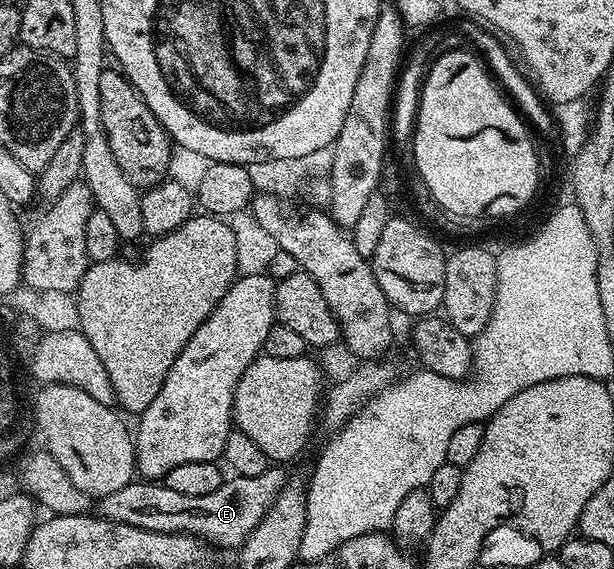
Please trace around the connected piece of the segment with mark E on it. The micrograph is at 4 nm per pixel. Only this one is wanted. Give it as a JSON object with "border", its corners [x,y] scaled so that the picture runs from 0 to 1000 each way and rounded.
{"border":[[[438,821],[419,838],[373,837],[342,870],[295,870],[292,863],[277,863],[265,849],[248,842],[217,842],[194,863],[179,863],[179,870],[161,875],[161,907],[186,919],[205,919],[212,926],[231,926],[231,933],[259,937],[308,937],[322,944],[340,960],[360,958],[365,965],[383,967],[427,919],[433,898],[453,877],[466,837],[456,821]]]}

